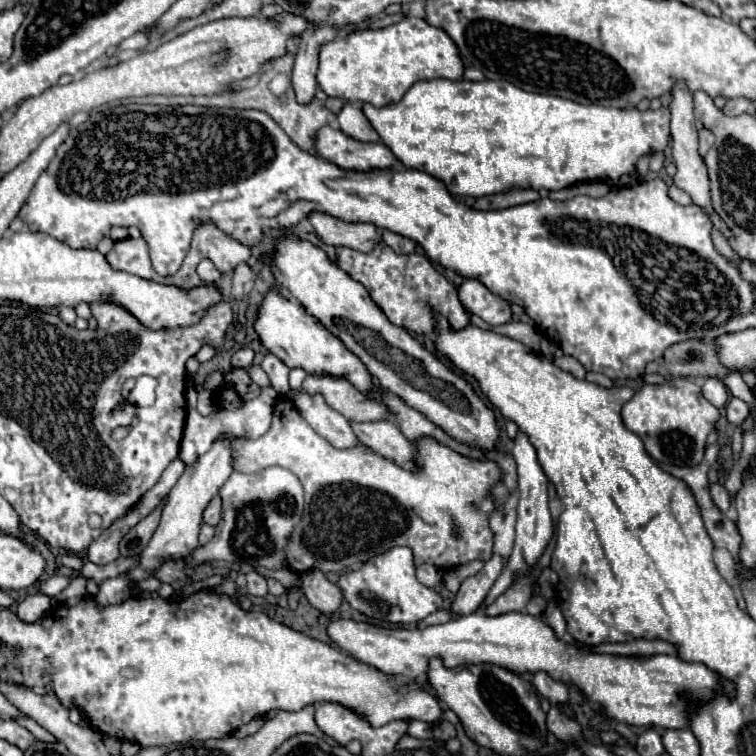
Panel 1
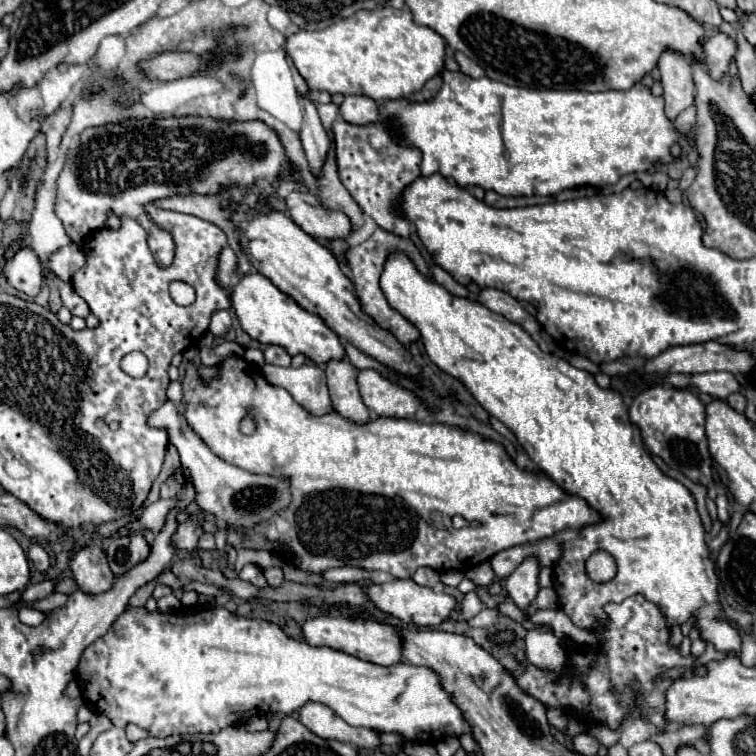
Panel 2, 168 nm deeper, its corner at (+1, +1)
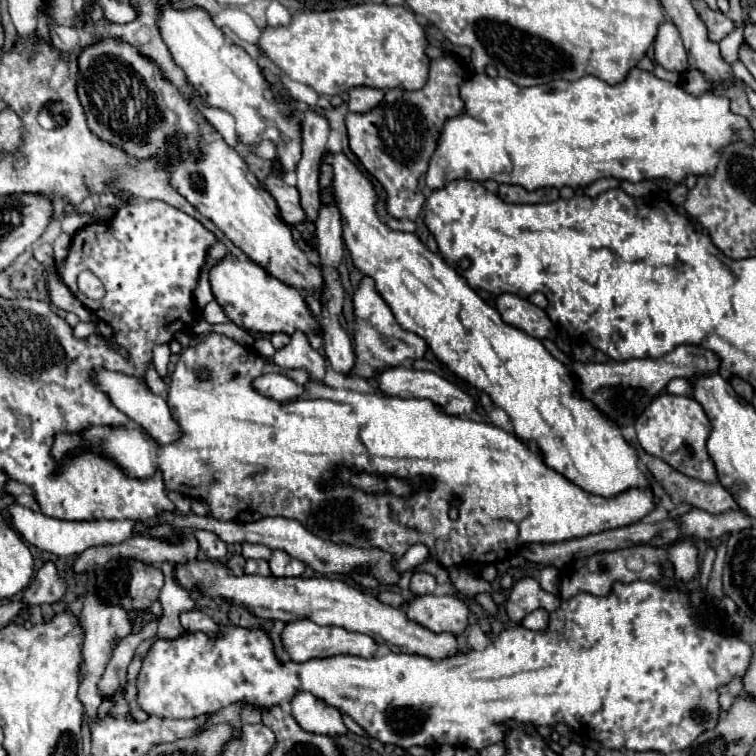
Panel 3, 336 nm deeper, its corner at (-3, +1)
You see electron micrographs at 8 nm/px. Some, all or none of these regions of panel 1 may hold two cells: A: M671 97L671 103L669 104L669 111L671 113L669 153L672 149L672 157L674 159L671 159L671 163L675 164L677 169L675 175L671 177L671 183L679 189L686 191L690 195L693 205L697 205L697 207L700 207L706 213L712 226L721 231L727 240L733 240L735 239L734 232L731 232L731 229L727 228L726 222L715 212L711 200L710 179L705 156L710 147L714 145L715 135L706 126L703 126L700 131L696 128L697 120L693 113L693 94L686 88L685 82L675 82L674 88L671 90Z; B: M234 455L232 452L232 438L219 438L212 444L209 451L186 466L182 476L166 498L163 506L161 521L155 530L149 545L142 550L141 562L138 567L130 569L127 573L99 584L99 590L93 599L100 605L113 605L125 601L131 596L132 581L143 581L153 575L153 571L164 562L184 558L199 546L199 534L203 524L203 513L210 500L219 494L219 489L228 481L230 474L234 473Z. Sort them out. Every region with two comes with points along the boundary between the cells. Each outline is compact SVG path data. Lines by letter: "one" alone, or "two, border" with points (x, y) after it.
A: two, border (699, 131), (698, 151), (704, 158)
B: one

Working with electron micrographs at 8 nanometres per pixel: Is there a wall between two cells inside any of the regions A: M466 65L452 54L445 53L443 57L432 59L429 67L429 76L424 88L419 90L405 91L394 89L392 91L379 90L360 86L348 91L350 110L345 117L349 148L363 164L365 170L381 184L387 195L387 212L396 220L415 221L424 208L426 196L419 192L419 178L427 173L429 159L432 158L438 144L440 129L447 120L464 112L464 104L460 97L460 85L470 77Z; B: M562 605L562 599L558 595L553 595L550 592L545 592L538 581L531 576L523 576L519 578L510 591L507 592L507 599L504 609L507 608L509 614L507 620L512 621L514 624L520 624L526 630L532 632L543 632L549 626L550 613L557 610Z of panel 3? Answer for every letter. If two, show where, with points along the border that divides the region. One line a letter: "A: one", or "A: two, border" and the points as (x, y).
A: two, border (385, 92), (383, 98), (369, 111), (350, 111)
B: two, border (549, 613), (544, 608), (537, 608), (518, 623)

